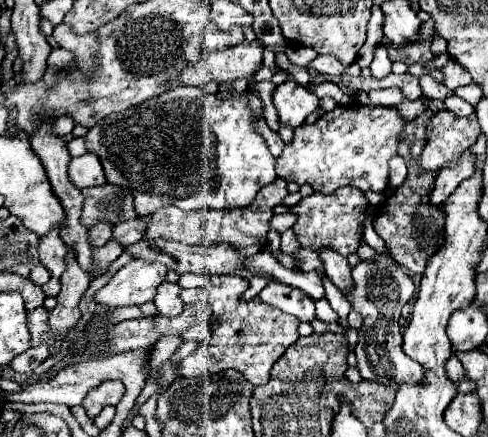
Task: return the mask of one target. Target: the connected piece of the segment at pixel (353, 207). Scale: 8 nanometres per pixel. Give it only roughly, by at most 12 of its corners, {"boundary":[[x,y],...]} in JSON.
{"boundary":[[357,188],[313,192],[289,208],[301,246],[347,258],[359,246]]}

